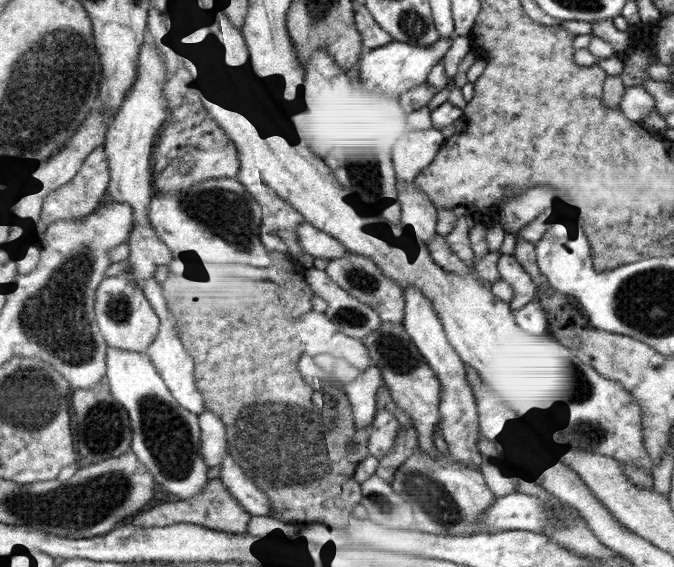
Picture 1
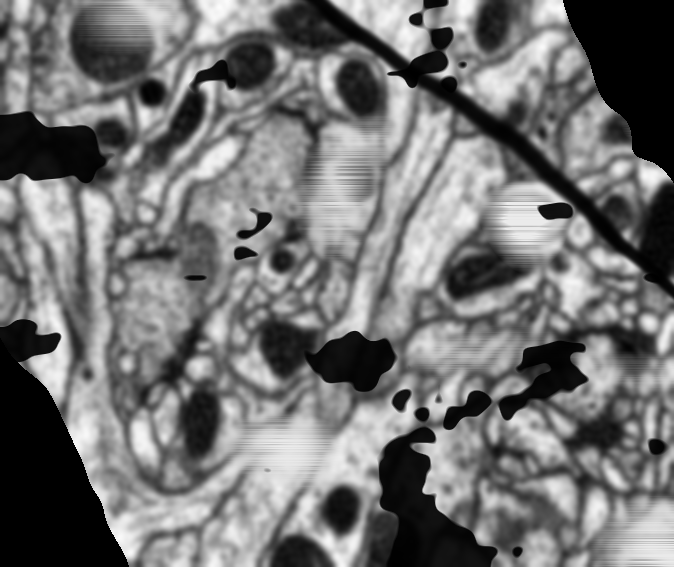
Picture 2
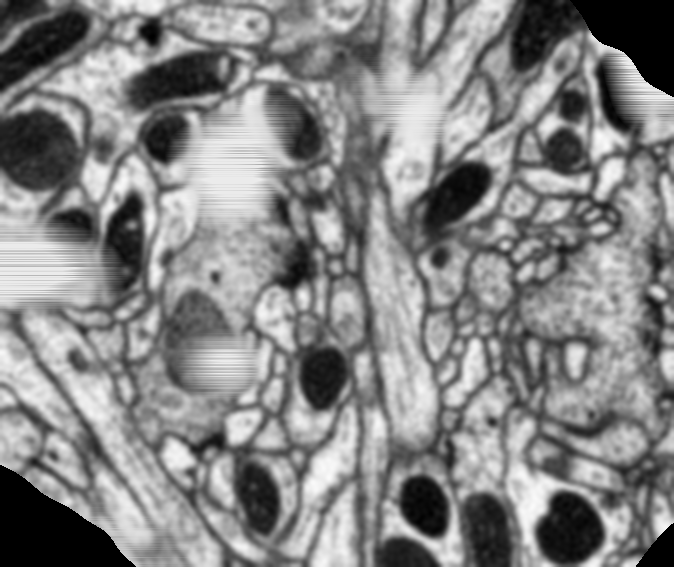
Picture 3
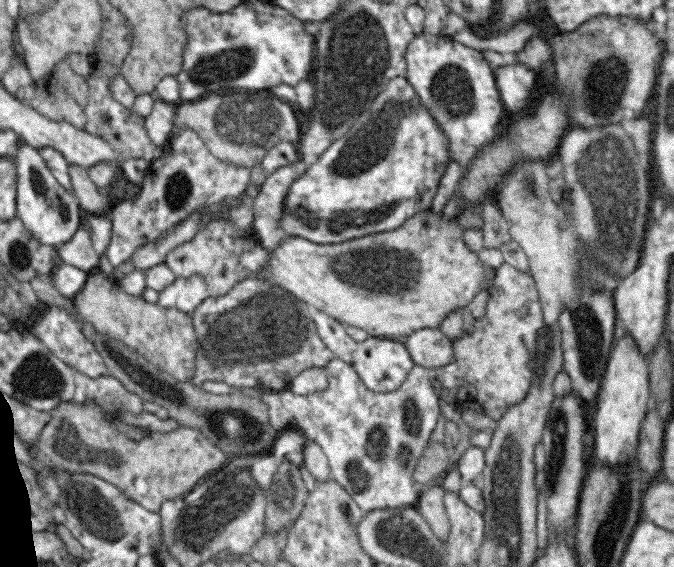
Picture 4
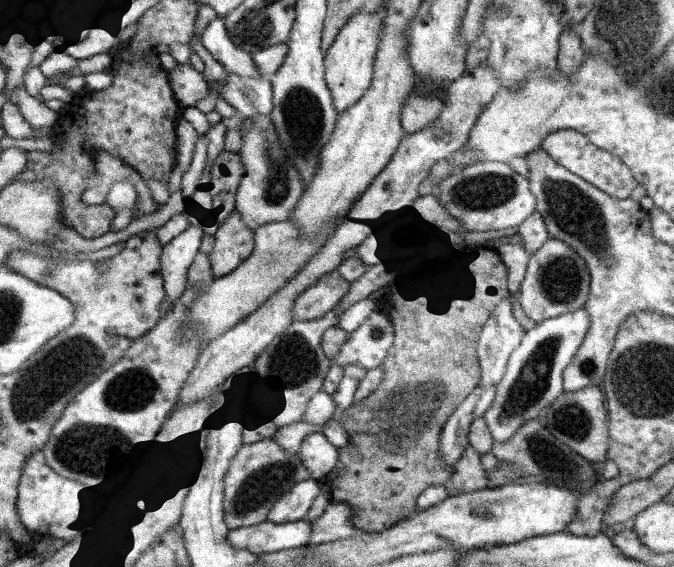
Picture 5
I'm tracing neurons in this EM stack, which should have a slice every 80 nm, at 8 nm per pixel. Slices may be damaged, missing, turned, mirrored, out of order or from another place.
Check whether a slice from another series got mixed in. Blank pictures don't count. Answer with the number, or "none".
4

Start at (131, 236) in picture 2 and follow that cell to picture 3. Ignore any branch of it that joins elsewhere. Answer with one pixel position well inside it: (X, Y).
(110, 343)

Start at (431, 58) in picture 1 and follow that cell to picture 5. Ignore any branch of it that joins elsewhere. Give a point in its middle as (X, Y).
(215, 38)

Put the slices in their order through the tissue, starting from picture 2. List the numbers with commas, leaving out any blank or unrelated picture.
2, 5, 3, 1

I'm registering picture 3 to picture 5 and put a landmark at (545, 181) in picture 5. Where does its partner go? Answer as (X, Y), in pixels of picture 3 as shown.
(247, 69)

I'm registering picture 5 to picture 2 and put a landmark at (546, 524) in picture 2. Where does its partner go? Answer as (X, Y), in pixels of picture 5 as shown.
(24, 214)

